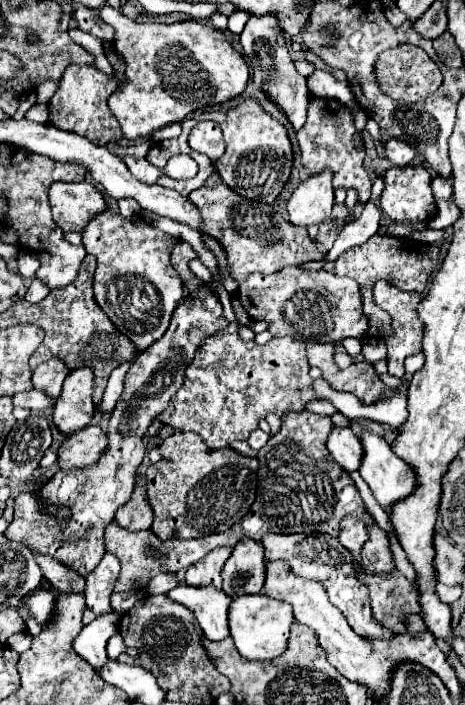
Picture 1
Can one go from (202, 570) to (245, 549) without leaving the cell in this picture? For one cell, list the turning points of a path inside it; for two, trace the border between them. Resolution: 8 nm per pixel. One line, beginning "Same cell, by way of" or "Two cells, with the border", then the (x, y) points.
Two cells, with the border (222, 589), (223, 578), (221, 577), (221, 571), (224, 567), (224, 564), (226, 563), (226, 560), (228, 560), (228, 558), (231, 556), (233, 547)

